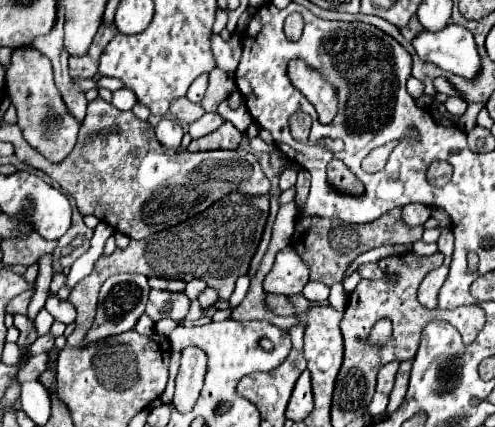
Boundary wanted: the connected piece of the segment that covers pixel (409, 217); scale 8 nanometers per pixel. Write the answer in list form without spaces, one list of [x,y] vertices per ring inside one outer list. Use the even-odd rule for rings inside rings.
[[[405,205],[401,207],[401,217],[405,225],[417,227],[417,225],[423,225],[431,217],[431,209],[425,205]]]

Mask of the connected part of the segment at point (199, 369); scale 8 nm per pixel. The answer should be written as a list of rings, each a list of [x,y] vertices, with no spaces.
[[[196,346],[185,347],[181,351],[181,365],[175,381],[173,403],[179,411],[189,411],[203,387],[203,377],[207,373],[207,355]]]

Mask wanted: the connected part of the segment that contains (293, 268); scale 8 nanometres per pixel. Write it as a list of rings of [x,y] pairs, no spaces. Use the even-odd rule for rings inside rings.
[[[285,247],[277,253],[273,269],[267,273],[263,281],[263,289],[267,293],[279,293],[279,295],[295,295],[303,291],[305,283],[309,281],[309,269],[297,257],[293,247]]]

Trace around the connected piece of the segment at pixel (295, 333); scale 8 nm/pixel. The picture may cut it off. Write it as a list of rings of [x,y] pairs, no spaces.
[[[297,323],[297,325],[293,325],[293,327],[289,327],[287,329],[287,333],[291,335],[291,341],[293,341],[293,347],[295,349],[299,349],[299,351],[303,351],[303,323]]]

